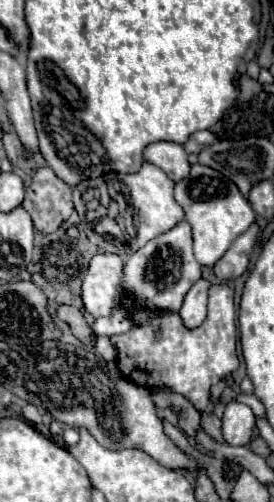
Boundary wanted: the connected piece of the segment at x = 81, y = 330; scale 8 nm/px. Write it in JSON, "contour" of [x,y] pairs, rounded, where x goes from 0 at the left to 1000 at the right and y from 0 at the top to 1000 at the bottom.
{"contour":[[[215,610],[208,629],[215,629],[215,637],[252,645],[252,653],[259,653],[259,661],[266,661],[266,669],[281,677],[296,677],[303,685],[325,685],[325,689],[347,685],[347,669],[332,661],[332,653],[318,649],[303,625],[281,614],[266,614],[266,610]]]}

